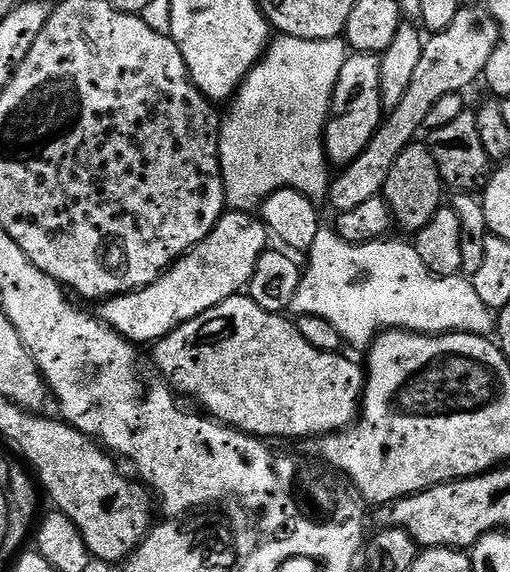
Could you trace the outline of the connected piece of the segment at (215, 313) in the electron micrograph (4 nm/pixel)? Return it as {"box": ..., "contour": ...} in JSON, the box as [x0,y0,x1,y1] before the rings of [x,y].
{"box":[153,294,366,440],"contour":[[[248,294],[232,296],[207,310],[207,314],[191,318],[191,322],[179,326],[170,336],[156,341],[153,356],[158,370],[166,376],[162,377],[182,397],[198,400],[214,420],[249,436],[305,440],[308,436],[320,438],[349,427],[358,419],[365,390],[366,373],[362,365],[360,368],[345,354],[315,350],[315,346],[299,334],[296,323],[285,319],[289,318],[263,310]]]}

